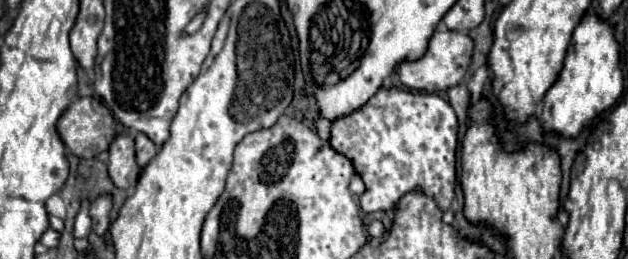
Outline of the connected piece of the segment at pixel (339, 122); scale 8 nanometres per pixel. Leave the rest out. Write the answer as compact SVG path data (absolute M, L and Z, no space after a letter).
M379 88L359 110L331 122L329 146L351 160L365 182L363 212L395 210L401 196L421 190L445 212L455 196L457 116L449 102L437 94Z

